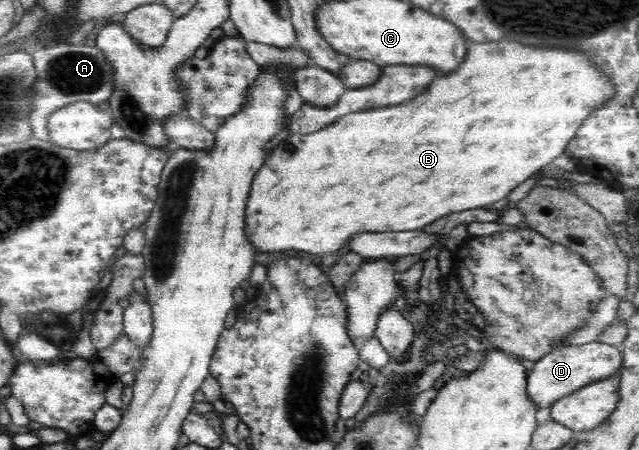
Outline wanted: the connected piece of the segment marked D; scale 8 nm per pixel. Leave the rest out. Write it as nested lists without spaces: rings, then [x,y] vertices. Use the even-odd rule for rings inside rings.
[[[599,341],[579,346],[561,345],[534,362],[534,367],[528,372],[526,392],[538,410],[550,408],[563,396],[617,374],[622,362],[621,347],[617,345],[603,344]]]

